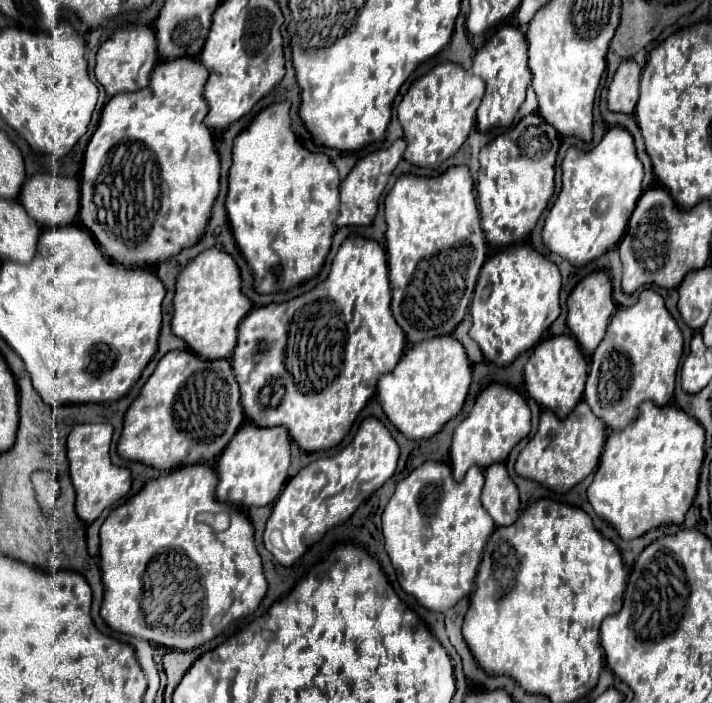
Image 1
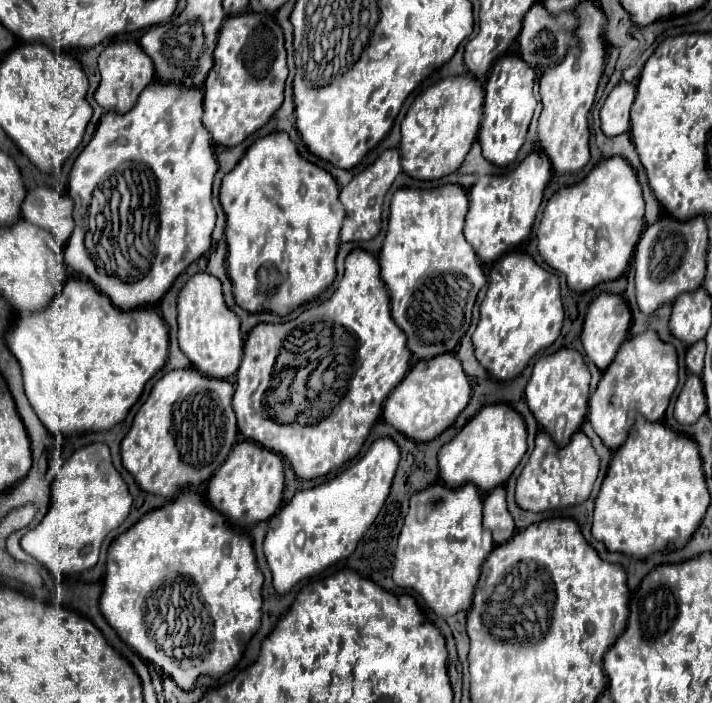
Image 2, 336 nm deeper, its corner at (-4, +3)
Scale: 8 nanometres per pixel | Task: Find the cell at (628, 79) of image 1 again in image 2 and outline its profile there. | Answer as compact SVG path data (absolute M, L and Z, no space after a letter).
M620 82L614 86L614 90L608 94L602 110L602 130L606 136L618 136L622 132L628 132L630 128L630 108L636 98L636 84L634 82Z

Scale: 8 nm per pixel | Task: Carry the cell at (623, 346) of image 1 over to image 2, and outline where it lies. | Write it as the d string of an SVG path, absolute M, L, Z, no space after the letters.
M656 330L630 336L622 342L616 358L602 374L596 392L590 398L590 422L602 442L616 450L624 444L628 430L636 422L638 414L650 422L660 422L670 396L678 384L678 354L670 342L660 340Z

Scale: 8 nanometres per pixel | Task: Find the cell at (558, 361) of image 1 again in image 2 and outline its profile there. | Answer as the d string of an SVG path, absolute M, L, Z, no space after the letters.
M562 348L556 354L544 356L534 364L532 376L526 386L526 402L538 424L550 434L553 442L562 448L570 436L582 426L588 412L590 398L590 372L578 350Z

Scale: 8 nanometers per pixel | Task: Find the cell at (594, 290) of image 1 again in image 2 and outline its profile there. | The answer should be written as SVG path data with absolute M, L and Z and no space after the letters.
M600 292L588 306L584 326L582 326L582 346L586 350L586 356L600 368L606 370L608 364L614 360L620 344L628 338L628 328L630 328L630 308L624 302L622 296L610 294L610 292Z

